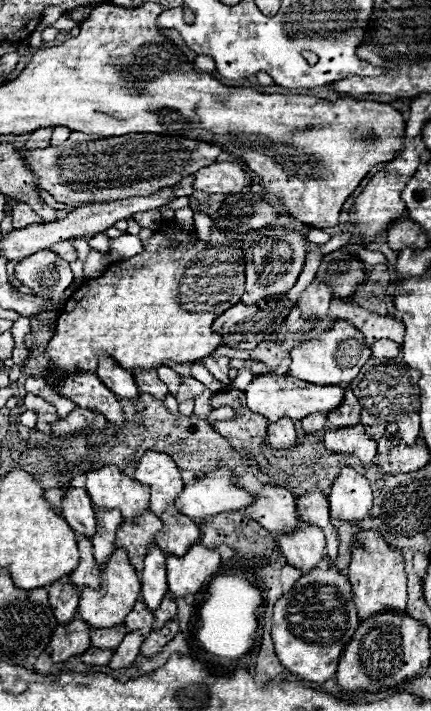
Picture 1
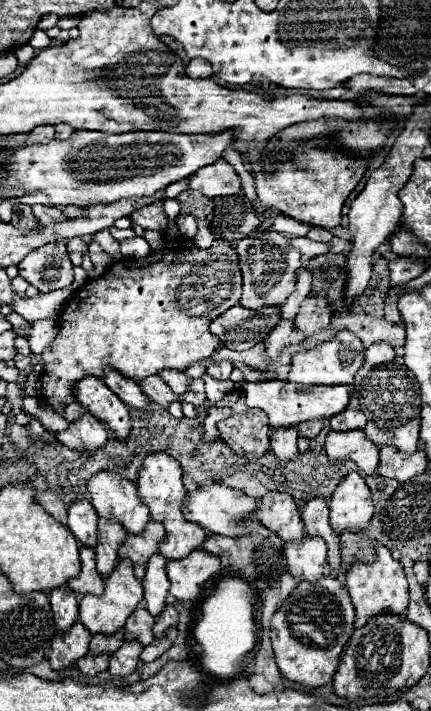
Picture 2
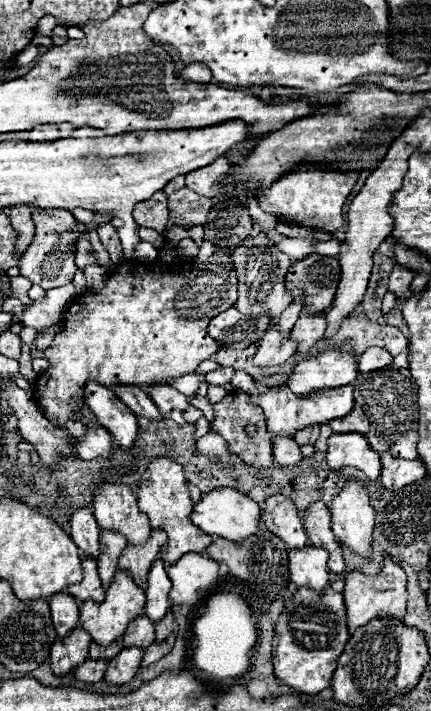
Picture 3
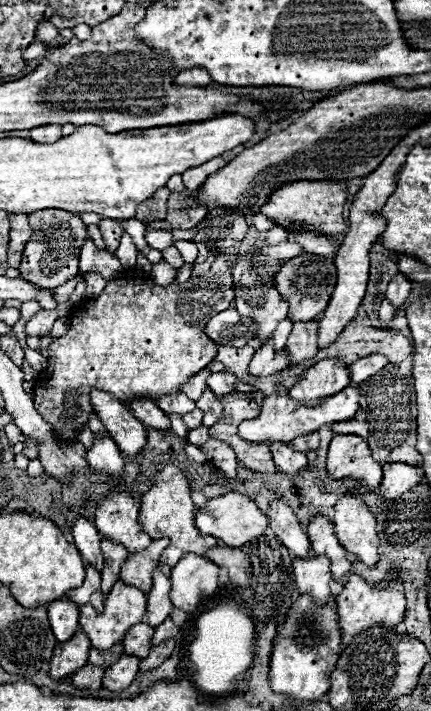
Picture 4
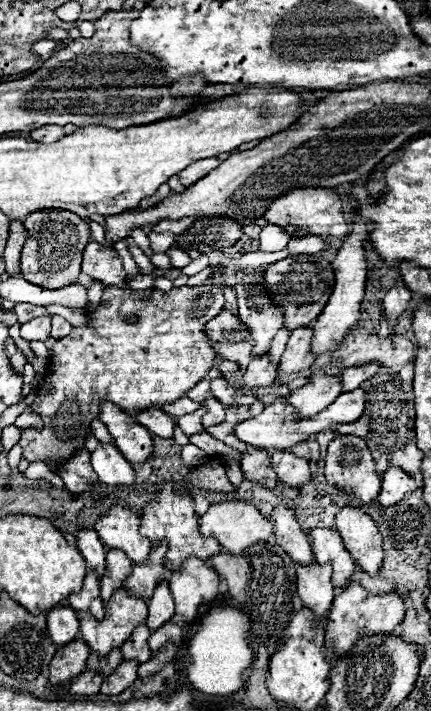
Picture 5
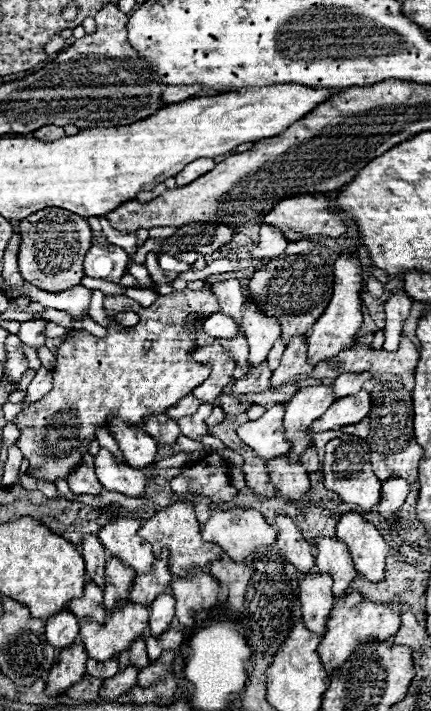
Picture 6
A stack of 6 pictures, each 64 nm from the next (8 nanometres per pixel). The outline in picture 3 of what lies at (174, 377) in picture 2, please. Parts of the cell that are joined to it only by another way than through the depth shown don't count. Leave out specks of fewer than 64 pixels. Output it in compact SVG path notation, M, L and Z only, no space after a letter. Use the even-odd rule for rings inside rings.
M188 374L188 376L182 376L182 378L176 378L176 382L172 382L170 386L174 386L178 392L186 394L186 396L194 396L196 390L198 390L198 384L202 382L204 378L200 374Z

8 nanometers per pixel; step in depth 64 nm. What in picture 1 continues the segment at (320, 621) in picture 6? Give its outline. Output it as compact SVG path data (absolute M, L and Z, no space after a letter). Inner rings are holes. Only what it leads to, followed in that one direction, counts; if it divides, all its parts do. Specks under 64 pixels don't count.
M302 522L294 534L278 534L278 544L288 564L296 566L304 574L314 570L324 558L324 532L318 526Z

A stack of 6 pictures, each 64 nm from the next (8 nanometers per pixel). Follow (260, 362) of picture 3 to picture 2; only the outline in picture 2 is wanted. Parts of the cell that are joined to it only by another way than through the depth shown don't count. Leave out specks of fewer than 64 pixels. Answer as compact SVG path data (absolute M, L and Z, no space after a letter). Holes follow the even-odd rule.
M282 320L274 332L266 338L266 354L268 358L276 358L289 345L294 345L304 339L303 333L296 329L296 322Z

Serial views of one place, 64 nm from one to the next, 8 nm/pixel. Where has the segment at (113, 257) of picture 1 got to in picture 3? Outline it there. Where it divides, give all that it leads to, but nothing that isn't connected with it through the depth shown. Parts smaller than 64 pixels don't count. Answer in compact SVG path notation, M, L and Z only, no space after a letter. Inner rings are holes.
M140 240L140 242L134 246L134 256L136 256L136 258L144 258L144 260L154 262L154 260L158 258L158 250L156 250L150 242Z

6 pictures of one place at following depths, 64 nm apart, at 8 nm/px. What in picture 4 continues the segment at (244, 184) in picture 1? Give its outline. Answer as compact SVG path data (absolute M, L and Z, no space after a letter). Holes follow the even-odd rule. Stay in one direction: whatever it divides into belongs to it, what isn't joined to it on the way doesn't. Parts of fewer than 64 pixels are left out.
M218 156L218 158L206 162L206 164L198 166L198 168L190 168L190 170L186 170L186 172L182 174L184 186L186 186L188 190L192 190L192 192L198 192L200 186L208 180L208 176L214 174L214 172L218 172L218 170L224 168L224 166L226 166L226 160Z

